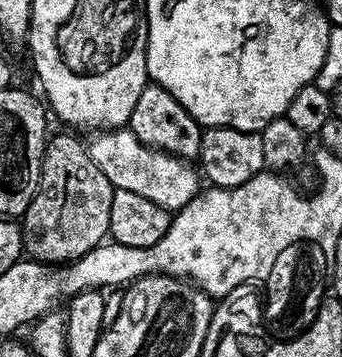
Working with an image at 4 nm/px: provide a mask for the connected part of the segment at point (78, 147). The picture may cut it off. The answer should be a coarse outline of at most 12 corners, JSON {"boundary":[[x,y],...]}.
{"boundary":[[51,134],[20,217],[29,258],[109,236],[115,188],[77,134]]}

